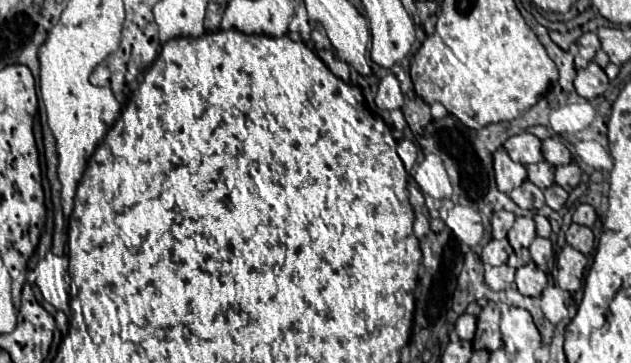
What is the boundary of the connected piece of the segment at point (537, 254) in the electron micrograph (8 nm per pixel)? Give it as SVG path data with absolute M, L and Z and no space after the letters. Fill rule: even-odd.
M535 238L529 246L529 252L531 252L531 258L533 262L539 266L539 268L546 268L547 262L553 256L553 245L549 238Z

